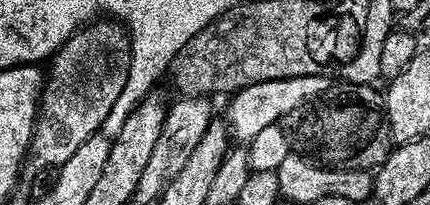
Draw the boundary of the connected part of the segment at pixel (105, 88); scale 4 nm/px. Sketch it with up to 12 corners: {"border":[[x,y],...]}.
{"border":[[96,21],[46,71],[28,181],[64,167],[130,87],[132,40]]}

